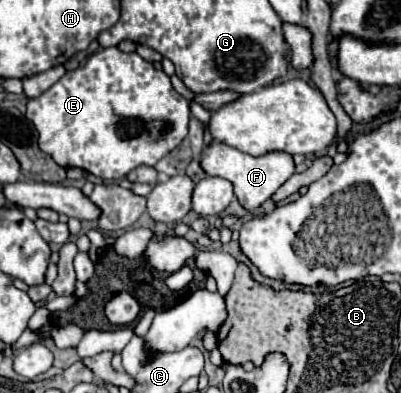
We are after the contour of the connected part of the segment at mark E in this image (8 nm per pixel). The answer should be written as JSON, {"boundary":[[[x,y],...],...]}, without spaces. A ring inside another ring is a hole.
{"boundary":[[[113,46],[95,52],[85,66],[67,72],[39,98],[29,100],[25,116],[39,132],[39,148],[59,166],[75,166],[105,180],[119,180],[139,164],[155,166],[167,152],[177,148],[187,136],[191,112],[189,102],[173,90],[163,70],[155,70],[153,64],[143,60],[137,52],[125,54]]]}

